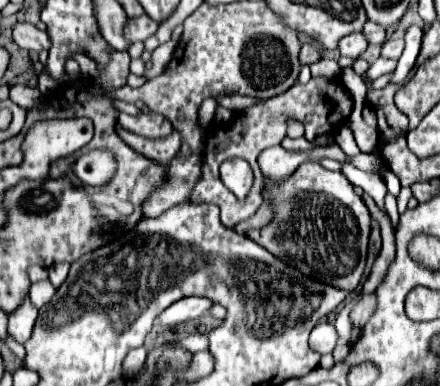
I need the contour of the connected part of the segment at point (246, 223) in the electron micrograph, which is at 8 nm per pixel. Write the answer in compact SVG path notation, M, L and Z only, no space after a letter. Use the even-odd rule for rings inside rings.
M264 202L264 204L256 210L256 214L254 214L254 216L250 216L248 220L242 220L240 224L236 224L236 226L234 226L234 230L236 230L236 232L240 232L240 234L244 234L244 232L246 232L246 230L250 230L250 228L266 226L270 220L272 220L272 208L270 208L270 204L268 204L268 202Z

